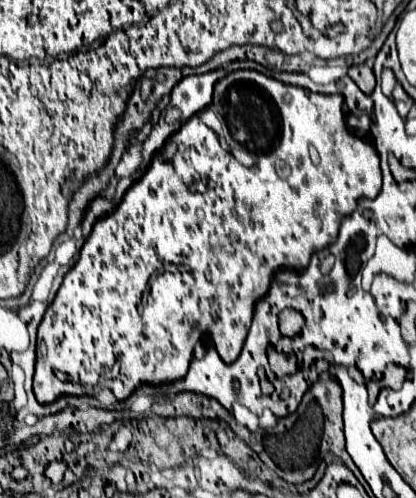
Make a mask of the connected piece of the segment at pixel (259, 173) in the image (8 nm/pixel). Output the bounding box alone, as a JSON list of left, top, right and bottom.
[34,71,380,403]

